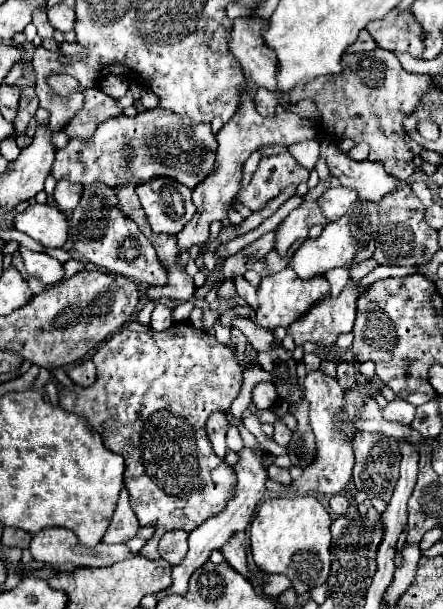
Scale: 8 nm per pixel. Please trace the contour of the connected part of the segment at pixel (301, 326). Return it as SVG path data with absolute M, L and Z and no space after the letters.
M349 279L349 283L339 293L339 297L329 295L329 297L323 297L321 301L317 301L317 305L313 305L313 309L309 309L309 313L305 313L305 317L299 317L297 321L293 321L293 325L289 325L287 335L291 335L297 345L303 345L305 341L315 341L315 343L323 343L325 349L329 349L331 343L341 333L349 333L353 329L357 299L361 297L361 293L365 293L365 287L361 287L359 281Z

